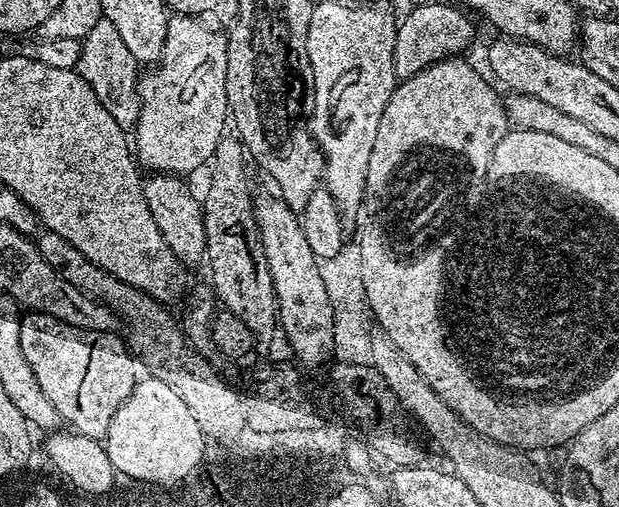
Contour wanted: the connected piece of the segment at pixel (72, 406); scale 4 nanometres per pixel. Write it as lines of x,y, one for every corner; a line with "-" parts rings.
28,311
21,319
21,350
49,402
74,431
102,441
113,416
133,394
141,372
130,347
115,332
94,332
61,322
44,312

